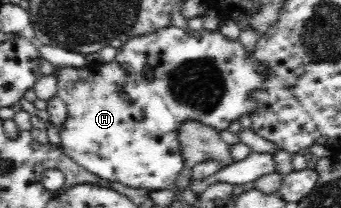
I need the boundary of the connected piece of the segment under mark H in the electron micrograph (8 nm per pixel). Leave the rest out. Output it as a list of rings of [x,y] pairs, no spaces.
[[[170,26],[161,29],[159,32],[148,35],[138,36],[123,43],[117,48],[116,56],[112,61],[111,67],[96,68],[91,66],[91,60],[82,67],[51,67],[46,71],[56,78],[57,97],[66,105],[67,117],[65,121],[59,125],[59,137],[61,145],[64,148],[64,154],[68,155],[76,164],[84,167],[89,173],[102,179],[118,182],[128,187],[142,187],[144,189],[168,190],[172,183],[176,182],[177,176],[183,169],[183,158],[181,157],[180,144],[178,144],[178,129],[184,121],[196,120],[210,127],[214,127],[218,131],[227,129],[231,122],[238,122],[244,115],[249,115],[256,105],[249,101],[249,94],[252,94],[260,85],[260,81],[264,79],[264,64],[256,62],[252,55],[244,52],[244,46],[239,40],[230,42],[226,40],[218,31],[199,31],[186,32],[182,29]]]

